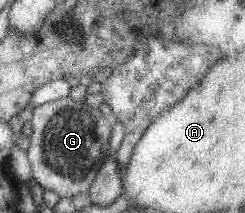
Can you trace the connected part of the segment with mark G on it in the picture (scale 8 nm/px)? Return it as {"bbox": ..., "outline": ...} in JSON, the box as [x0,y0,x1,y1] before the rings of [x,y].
{"bbox":[25,95,111,197],"outline":[[[67,95],[35,106],[30,123],[31,133],[25,150],[32,179],[43,190],[54,191],[59,197],[88,191],[96,169],[110,152],[111,118],[103,116],[98,109],[90,108],[85,101],[74,102]]]}

